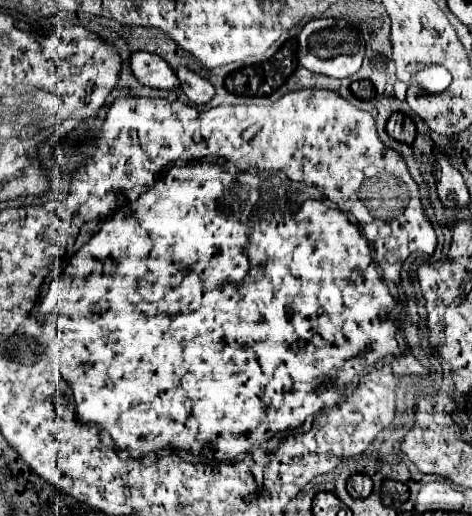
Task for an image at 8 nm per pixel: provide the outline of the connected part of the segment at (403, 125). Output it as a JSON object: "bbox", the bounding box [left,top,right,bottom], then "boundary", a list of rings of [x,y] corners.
{"bbox":[387,113,415,145],"boundary":[[[395,113],[389,117],[387,121],[387,133],[389,137],[393,137],[399,143],[407,143],[411,145],[415,139],[415,123],[411,117],[403,115],[403,113]]]}

